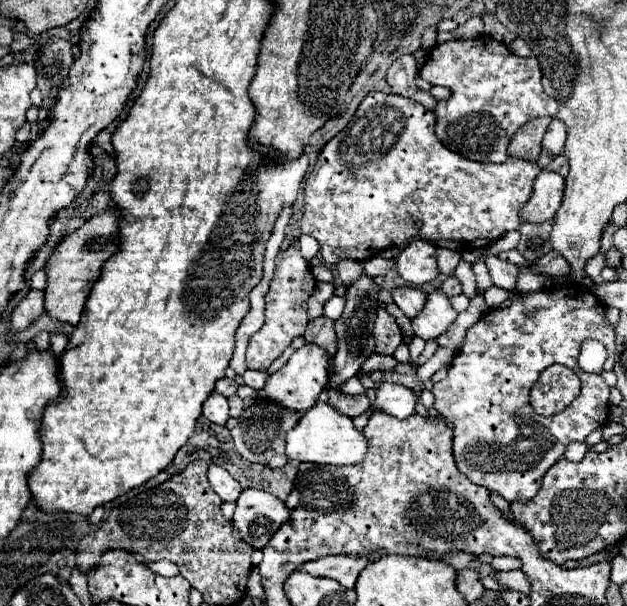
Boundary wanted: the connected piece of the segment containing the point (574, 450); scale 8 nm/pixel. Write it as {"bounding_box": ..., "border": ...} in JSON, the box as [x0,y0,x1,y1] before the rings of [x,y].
{"bounding_box":[564,442,588,462],"border":[[[572,442],[572,444],[568,444],[568,448],[564,452],[564,458],[572,460],[572,462],[580,462],[584,458],[586,450],[588,450],[588,446],[584,442]]]}

